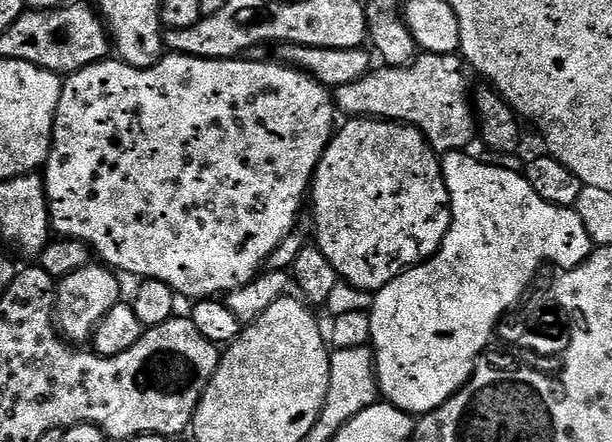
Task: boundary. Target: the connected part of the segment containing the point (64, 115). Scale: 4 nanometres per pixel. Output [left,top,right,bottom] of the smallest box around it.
[44,53,336,300]

